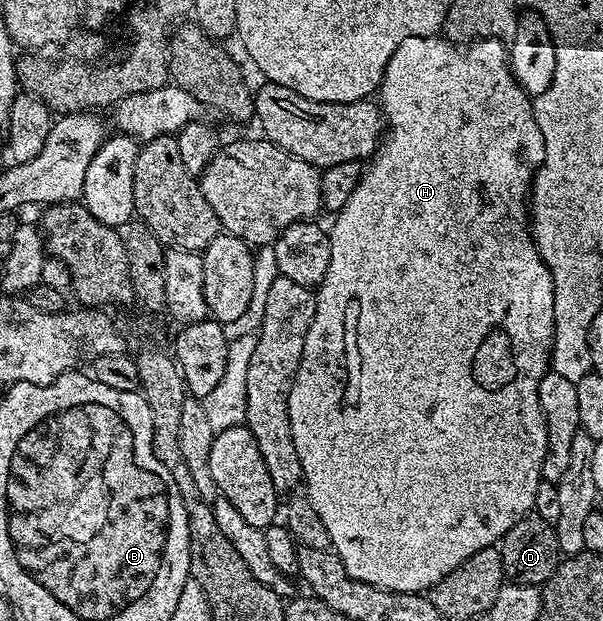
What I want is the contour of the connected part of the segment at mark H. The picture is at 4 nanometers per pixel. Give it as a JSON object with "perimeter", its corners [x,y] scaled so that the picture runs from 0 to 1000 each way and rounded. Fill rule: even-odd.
{"perimeter":[[[678,60],[672,66],[665,66],[658,85],[652,85],[645,105],[635,113],[635,135],[625,148],[625,164],[635,182],[640,211],[622,248],[607,264],[602,282],[595,287],[592,304],[585,304],[585,317],[579,317],[579,324],[572,324],[569,335],[554,348],[556,361],[546,366],[549,382],[546,440],[539,440],[534,456],[526,464],[519,517],[512,523],[512,536],[506,543],[502,573],[499,575],[499,588],[493,594],[493,607],[486,614],[486,626],[479,633],[479,684],[486,691],[486,717],[493,717],[493,736],[499,736],[502,778],[509,799],[519,807],[519,820],[526,820],[526,833],[532,833],[532,839],[539,839],[539,852],[546,852],[549,881],[572,910],[575,921],[589,932],[605,936],[620,945],[637,945],[642,952],[701,955],[720,945],[725,936],[731,936],[751,916],[758,916],[758,910],[769,907],[784,890],[826,876],[833,870],[837,853],[837,842],[833,842],[833,836],[842,834],[841,837],[846,837],[849,834],[846,820],[834,816],[834,808],[846,800],[847,791],[861,791],[862,824],[879,824],[886,818],[887,795],[900,768],[897,749],[904,742],[907,699],[904,697],[904,671],[891,639],[891,626],[897,620],[897,610],[887,610],[887,585],[881,585],[881,591],[867,591],[867,585],[854,585],[854,578],[847,578],[847,585],[755,585],[755,572],[761,572],[761,565],[768,565],[768,539],[781,539],[781,546],[794,546],[794,539],[874,539],[874,572],[900,572],[900,578],[894,578],[897,602],[907,602],[914,589],[914,560],[920,557],[920,512],[917,510],[920,461],[904,420],[894,412],[887,380],[882,378],[877,364],[877,316],[884,308],[884,283],[904,253],[904,227],[887,193],[882,155],[876,153],[871,143],[861,140],[859,130],[854,129],[847,114],[844,76],[833,63],[798,63],[773,72],[750,69],[735,60]],[[655,546],[662,546],[662,578],[655,578]],[[682,552],[701,552],[701,559],[695,559],[695,565],[688,565],[688,559],[682,559]],[[682,572],[701,572],[701,585],[695,585],[695,578],[682,578]]]}

